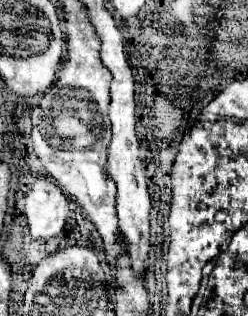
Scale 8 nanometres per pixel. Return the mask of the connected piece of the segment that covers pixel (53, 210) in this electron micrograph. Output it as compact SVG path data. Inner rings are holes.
M37 179L32 184L24 211L32 239L58 237L70 217L68 200L51 179Z

